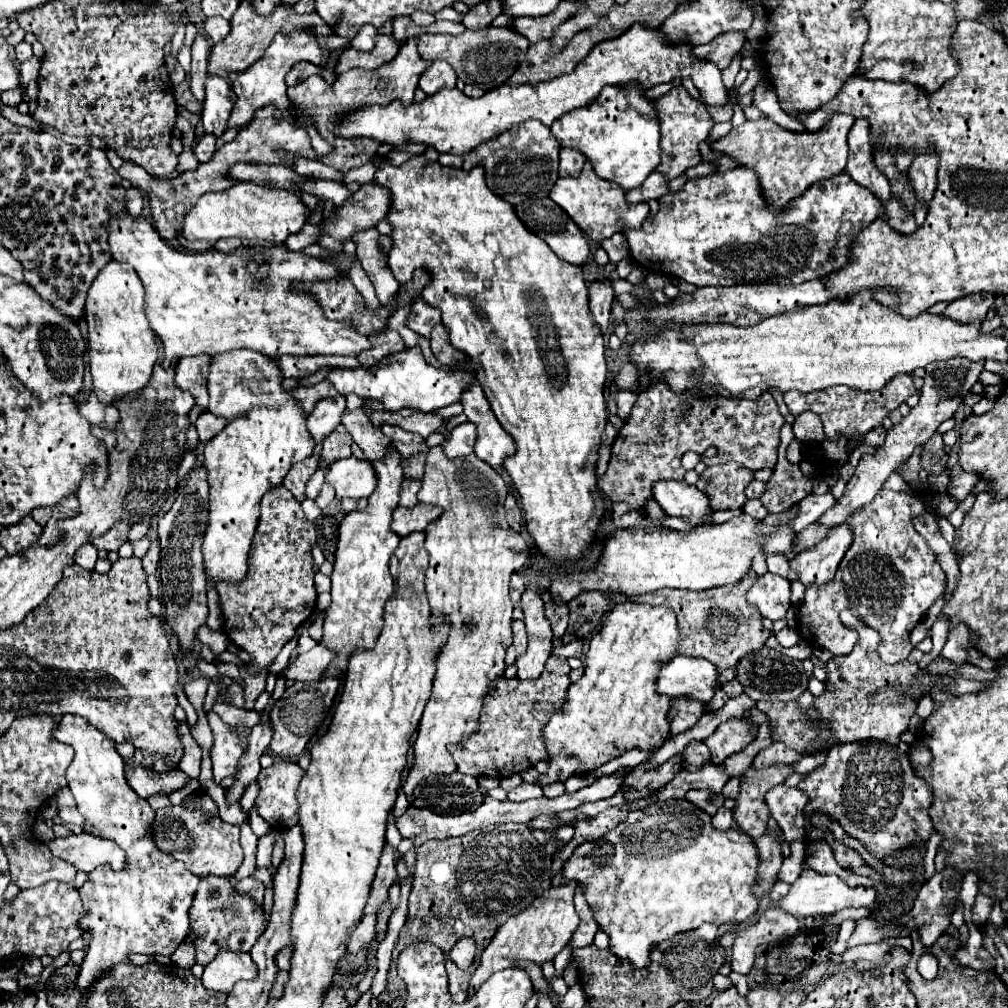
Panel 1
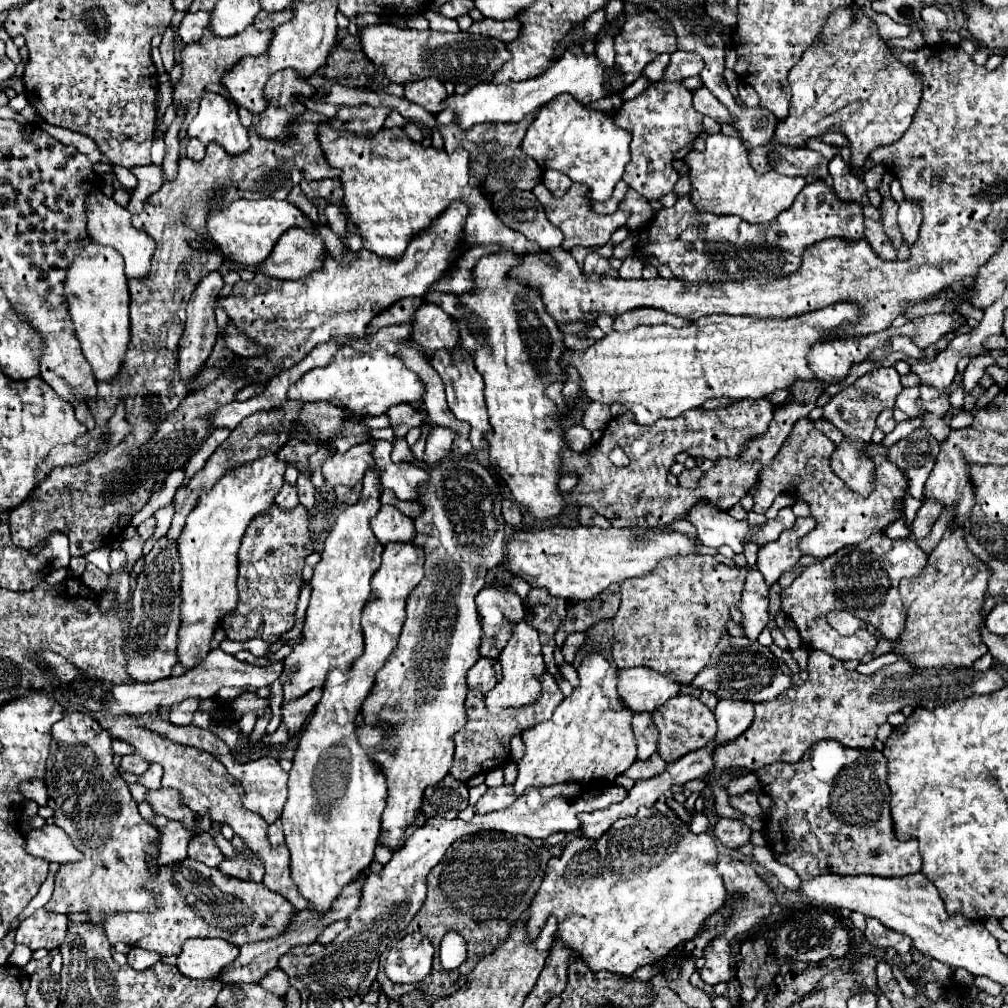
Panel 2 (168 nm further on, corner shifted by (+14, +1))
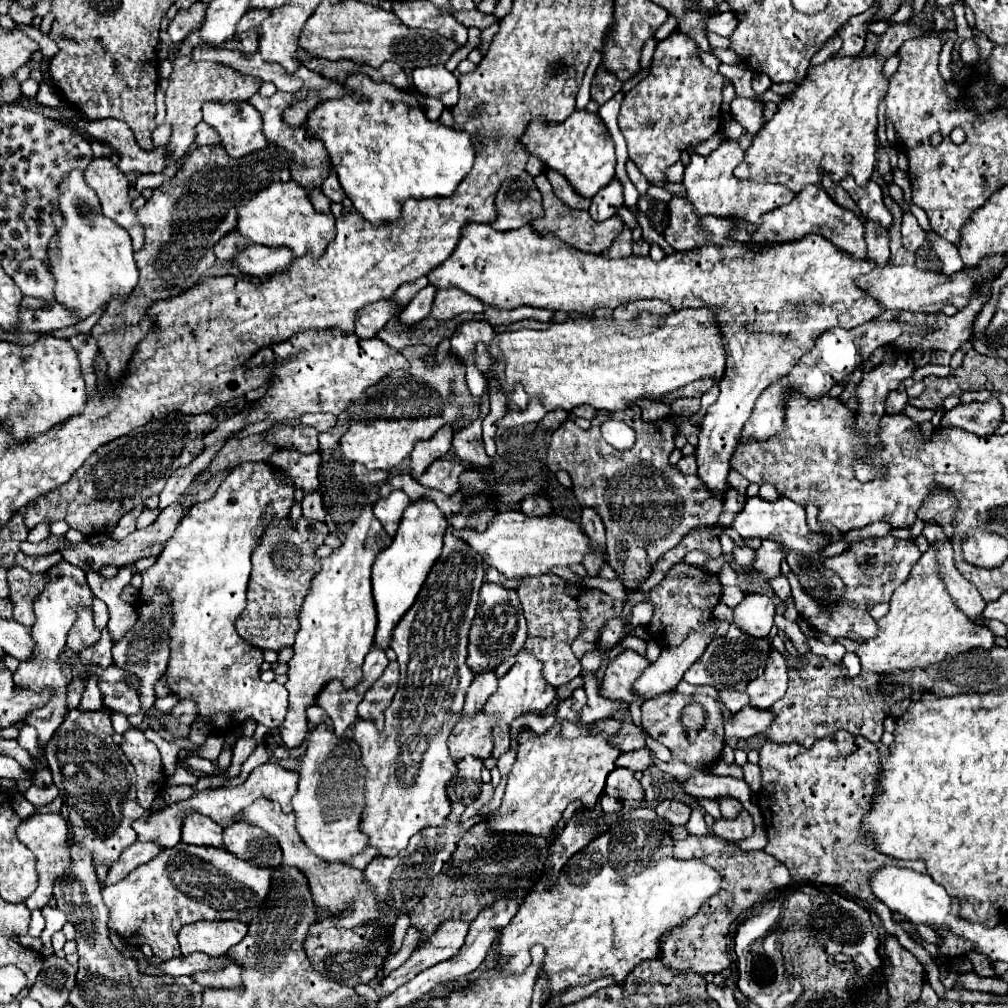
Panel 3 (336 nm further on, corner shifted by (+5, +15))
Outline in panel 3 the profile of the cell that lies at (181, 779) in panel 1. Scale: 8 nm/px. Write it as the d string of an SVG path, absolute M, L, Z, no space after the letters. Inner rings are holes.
M192 814L182 824L182 842L222 848L222 828L202 814Z

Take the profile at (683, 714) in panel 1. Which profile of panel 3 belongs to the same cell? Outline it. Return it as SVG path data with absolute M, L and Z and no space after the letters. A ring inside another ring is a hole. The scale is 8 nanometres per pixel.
M624 722L622 728L608 738L608 744L618 748L620 752L632 752L644 748L644 732L634 722Z

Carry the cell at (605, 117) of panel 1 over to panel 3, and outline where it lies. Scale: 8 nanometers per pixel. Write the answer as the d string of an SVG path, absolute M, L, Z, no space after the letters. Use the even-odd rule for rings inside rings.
M586 110L574 112L564 124L558 126L546 126L540 120L536 120L528 126L520 142L548 170L560 172L568 180L568 184L584 198L592 198L614 178L614 142L598 114L590 114Z

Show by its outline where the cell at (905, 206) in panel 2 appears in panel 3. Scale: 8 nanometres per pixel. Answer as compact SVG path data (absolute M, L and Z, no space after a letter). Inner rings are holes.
M904 214L902 218L902 246L916 252L924 244L924 230L918 226L914 214Z

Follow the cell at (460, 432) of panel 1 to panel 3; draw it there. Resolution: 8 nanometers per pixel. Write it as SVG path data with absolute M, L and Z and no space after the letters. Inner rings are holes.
M442 428L430 440L420 440L418 444L414 444L414 452L410 454L412 478L418 478L434 460L442 458L450 448L452 448L450 428Z

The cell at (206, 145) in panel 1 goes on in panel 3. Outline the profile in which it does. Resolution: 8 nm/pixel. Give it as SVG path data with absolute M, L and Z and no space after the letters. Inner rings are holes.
M200 122L196 126L196 146L216 146L218 142L220 136L206 122Z

